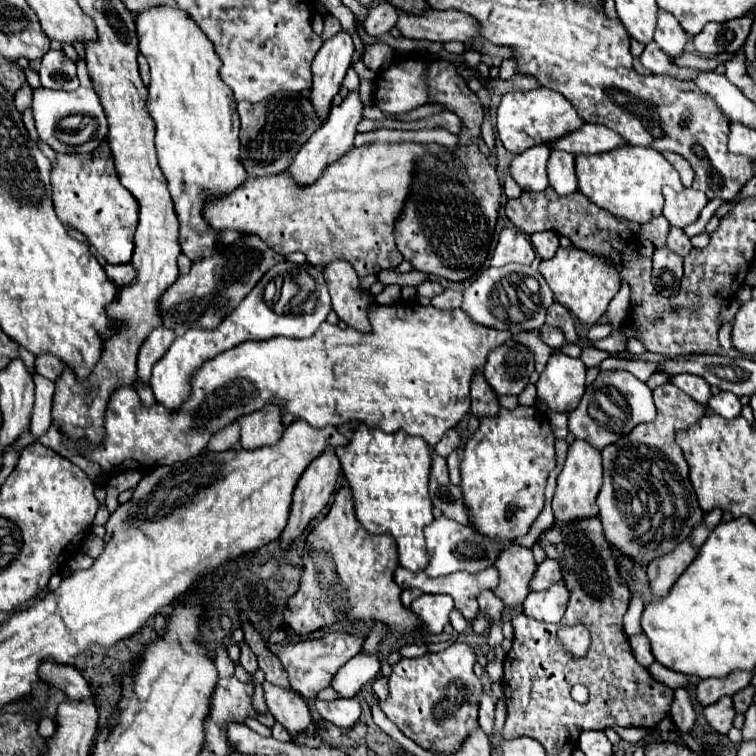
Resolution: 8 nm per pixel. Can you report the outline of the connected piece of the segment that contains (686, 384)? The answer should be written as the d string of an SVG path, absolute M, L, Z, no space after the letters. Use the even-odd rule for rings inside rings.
M684 372L684 374L672 376L670 382L676 384L676 386L678 386L682 392L686 392L688 396L692 396L698 404L706 404L708 398L710 398L710 394L712 394L712 392L710 392L710 384L708 384L704 378L696 376L696 374Z

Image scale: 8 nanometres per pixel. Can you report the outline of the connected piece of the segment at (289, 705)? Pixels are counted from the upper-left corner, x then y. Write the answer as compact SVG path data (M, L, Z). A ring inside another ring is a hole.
M264 682L264 696L268 712L276 718L276 722L286 728L290 736L296 738L298 734L304 734L310 728L312 718L308 712L308 704L302 696L298 696L296 692L292 694L270 682Z

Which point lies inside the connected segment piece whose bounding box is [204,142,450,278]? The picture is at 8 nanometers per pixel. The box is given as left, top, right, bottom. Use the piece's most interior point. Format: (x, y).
(348, 214)

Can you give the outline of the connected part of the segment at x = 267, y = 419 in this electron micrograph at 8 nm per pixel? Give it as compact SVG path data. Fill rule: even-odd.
M266 406L262 410L242 416L238 422L242 428L240 446L246 450L272 446L284 434L282 410L278 410L278 406Z

